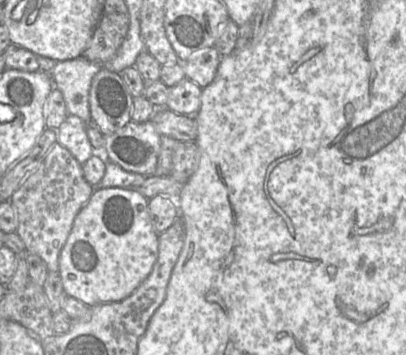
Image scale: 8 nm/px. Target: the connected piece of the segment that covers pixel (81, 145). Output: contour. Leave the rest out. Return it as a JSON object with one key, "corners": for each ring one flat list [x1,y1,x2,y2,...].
{"corners":[[69,115,56,130,56,141,65,147,82,166,93,155,87,134,86,123,78,116]]}

